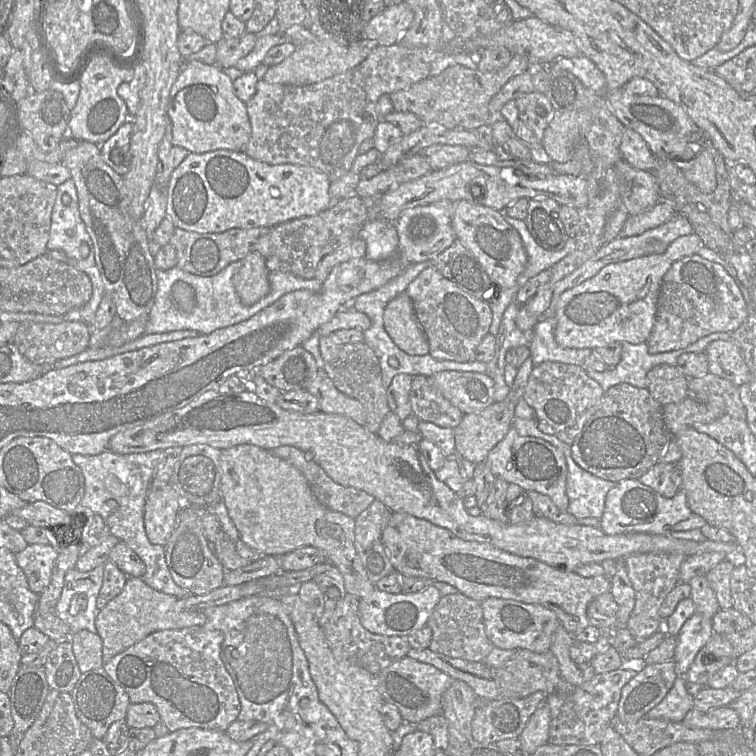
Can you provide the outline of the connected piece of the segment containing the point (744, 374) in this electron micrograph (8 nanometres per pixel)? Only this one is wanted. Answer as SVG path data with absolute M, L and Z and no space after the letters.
M714 341L705 350L708 358L709 373L729 380L736 386L749 382L750 370L735 343Z

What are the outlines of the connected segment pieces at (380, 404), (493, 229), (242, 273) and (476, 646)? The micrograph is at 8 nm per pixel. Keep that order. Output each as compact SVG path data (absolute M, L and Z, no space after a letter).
M330 335L321 336L319 342L324 371L336 388L345 395L358 400L366 411L366 428L377 434L384 417L390 412L387 389L382 385L381 367L373 350L364 342L335 344Z
M465 200L454 203L452 227L456 238L473 254L487 275L502 289L517 284L527 265L527 253L519 232L510 225L501 212Z
M255 251L248 253L233 277L236 293L244 305L253 305L269 293L268 275L265 258Z
M461 593L441 596L427 625L432 630L432 641L429 649L434 653L441 653L469 662L483 662L494 648L485 632L481 602Z

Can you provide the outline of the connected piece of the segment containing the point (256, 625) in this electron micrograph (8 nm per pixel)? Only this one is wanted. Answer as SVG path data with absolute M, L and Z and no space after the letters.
M279 572L273 576L255 579L239 585L241 593L246 598L233 601L221 606L207 607L202 612L206 615L206 622L202 626L205 630L219 630L224 634L221 647L221 658L226 670L230 674L238 693L241 709L237 717L240 721L260 721L265 713L282 714L281 728L290 728L290 723L299 716L302 708L300 700L307 698L315 701L316 687L309 673L308 660L300 647L294 624L286 606L280 597L286 594L297 594L301 585L283 586Z

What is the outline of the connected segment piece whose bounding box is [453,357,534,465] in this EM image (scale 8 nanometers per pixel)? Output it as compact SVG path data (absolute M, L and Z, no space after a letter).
M529 357L517 369L515 381L503 401L495 402L481 411L463 416L459 425L453 429L457 457L468 460L475 465L485 462L490 450L506 436L513 426L515 407L521 398L523 398L533 368L534 364L531 357Z

